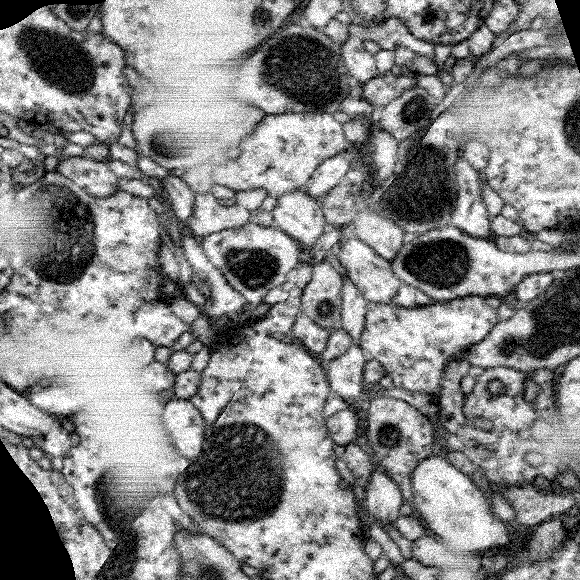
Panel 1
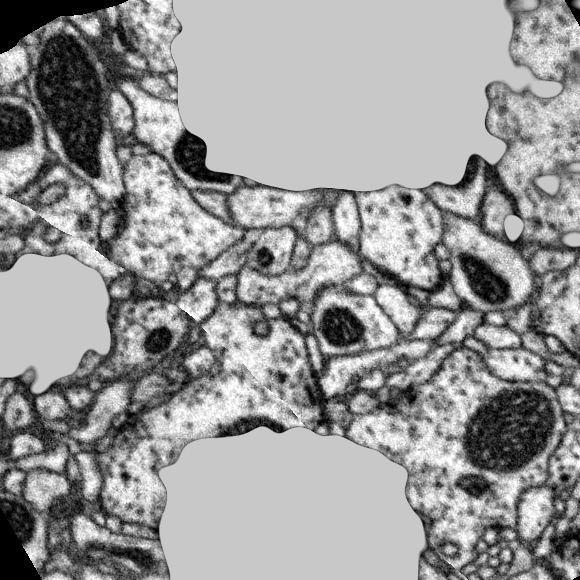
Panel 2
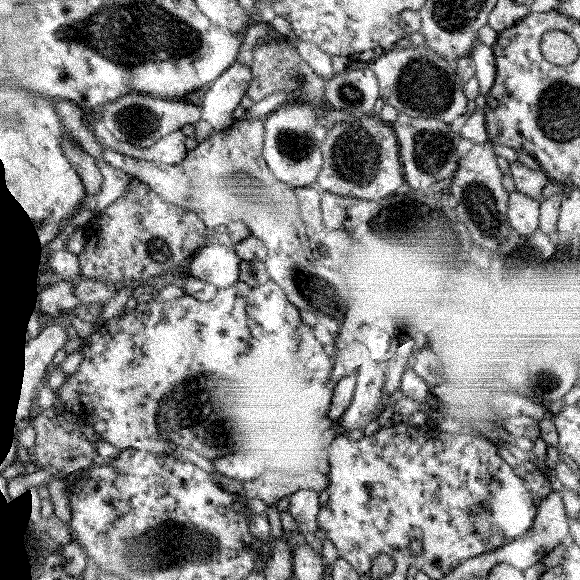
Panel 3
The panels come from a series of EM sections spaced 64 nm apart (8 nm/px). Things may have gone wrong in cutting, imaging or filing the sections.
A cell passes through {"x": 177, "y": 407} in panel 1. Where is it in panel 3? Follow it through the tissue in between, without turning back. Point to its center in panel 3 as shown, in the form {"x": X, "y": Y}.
{"x": 245, "y": 467}

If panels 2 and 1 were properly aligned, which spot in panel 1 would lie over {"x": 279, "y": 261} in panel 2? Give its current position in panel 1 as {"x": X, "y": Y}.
{"x": 315, "y": 296}

